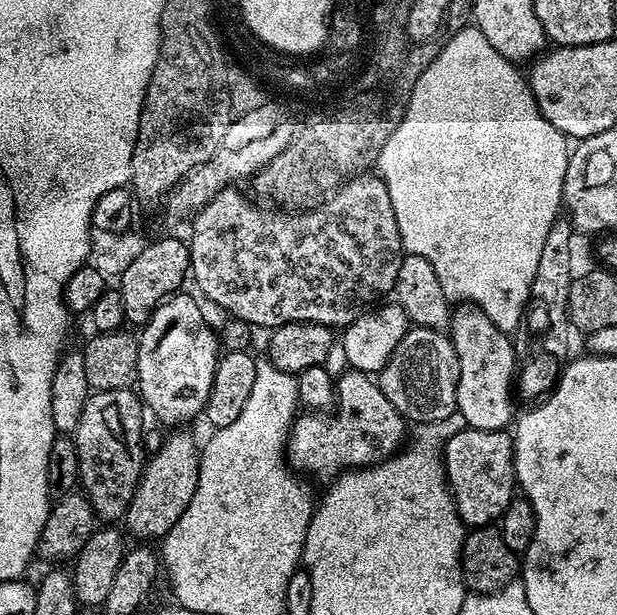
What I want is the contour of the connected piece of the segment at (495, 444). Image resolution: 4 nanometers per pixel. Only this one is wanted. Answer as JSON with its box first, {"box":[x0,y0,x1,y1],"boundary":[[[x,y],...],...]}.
{"box":[443,429,517,528],"boundary":[[[466,429],[457,432],[443,447],[443,467],[447,470],[447,485],[455,497],[455,507],[464,527],[478,528],[498,523],[503,517],[505,508],[509,508],[511,499],[517,494],[517,479],[515,477],[515,444],[512,435],[506,429],[473,430]]]}

